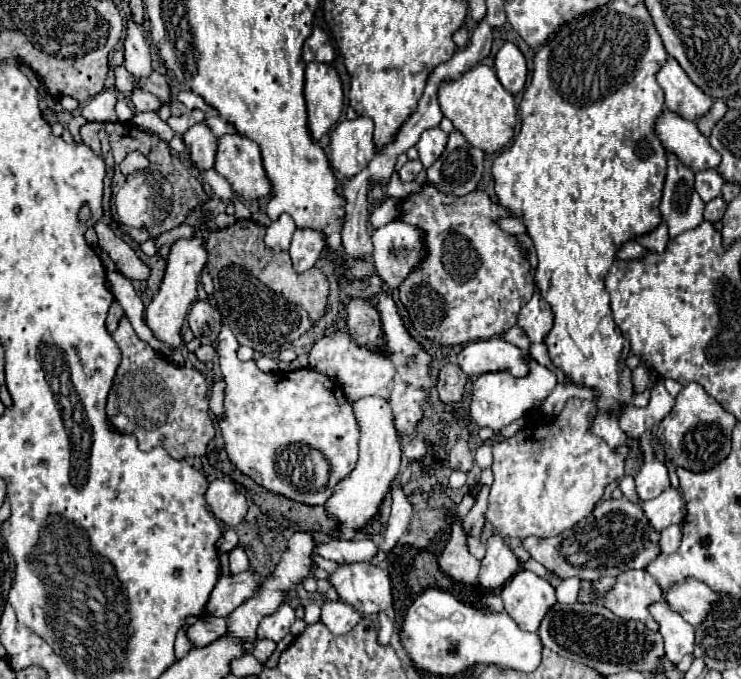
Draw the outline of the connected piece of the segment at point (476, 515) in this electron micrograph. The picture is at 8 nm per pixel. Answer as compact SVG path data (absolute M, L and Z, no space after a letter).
M484 487L478 493L474 507L464 517L464 529L468 531L468 535L472 535L472 537L480 537L482 535L482 525L486 523L486 519L484 519L486 509L488 509L488 487Z

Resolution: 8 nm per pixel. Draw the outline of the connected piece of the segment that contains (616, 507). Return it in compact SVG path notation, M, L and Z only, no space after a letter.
M622 497L604 499L586 519L556 537L526 537L522 547L532 555L532 559L542 563L546 571L552 571L562 581L568 577L592 581L600 577L616 577L628 569L644 569L646 563L650 563L660 553L658 541L660 533L650 527L642 507Z

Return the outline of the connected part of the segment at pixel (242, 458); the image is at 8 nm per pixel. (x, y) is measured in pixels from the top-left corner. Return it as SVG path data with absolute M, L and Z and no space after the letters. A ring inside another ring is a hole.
M222 323L218 357L222 379L226 383L226 419L218 421L218 425L230 461L268 491L306 505L324 505L334 495L336 485L354 471L358 461L360 431L350 403L344 395L340 403L334 395L336 383L314 369L264 373L256 363L240 361L236 349L238 341L234 333ZM310 447L324 447L324 457L328 461L340 461L340 471L330 467L332 481L328 481L324 489L316 487L316 481L302 473L302 463Z

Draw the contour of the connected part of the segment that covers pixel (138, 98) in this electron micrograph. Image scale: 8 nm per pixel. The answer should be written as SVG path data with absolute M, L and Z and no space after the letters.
M138 87L134 89L134 95L130 101L136 111L156 111L162 105L162 103L158 103L158 99L154 99L154 95L150 95L146 91L138 91Z

